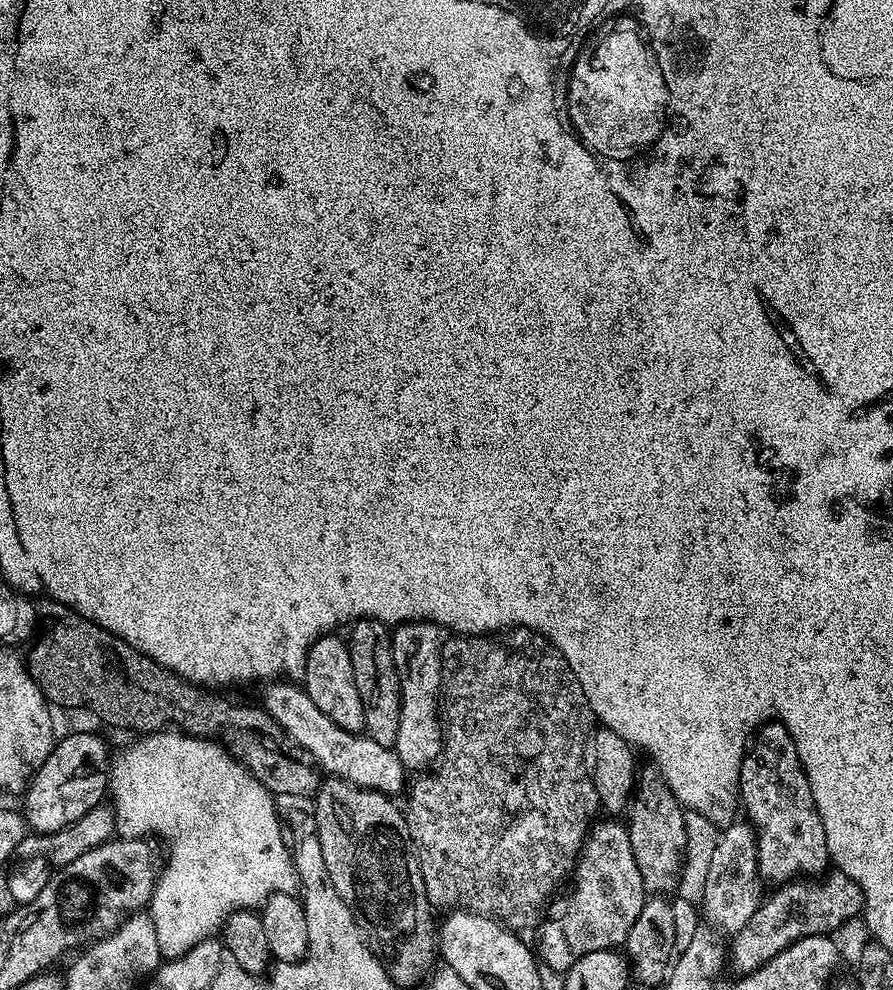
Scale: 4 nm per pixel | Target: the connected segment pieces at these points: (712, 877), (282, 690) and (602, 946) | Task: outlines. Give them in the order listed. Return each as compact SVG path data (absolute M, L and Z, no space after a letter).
M733 822L723 829L712 848L708 873L704 876L704 906L702 916L713 929L734 934L746 926L746 921L760 908L762 881L758 870L756 831L751 823Z
M272 682L265 687L268 689L265 690L264 701L262 701L264 711L269 712L274 718L274 722L278 722L278 726L282 726L284 733L294 743L302 746L302 750L306 750L313 756L317 765L329 777L338 780L348 780L359 788L369 788L375 792L383 792L384 795L393 798L399 797L400 791L402 791L401 793L405 791L406 780L404 784L404 775L406 775L406 769L404 763L400 761L398 754L393 749L386 746L378 746L378 742L374 742L368 735L360 732L351 732L342 726L338 726L338 722L330 722L330 718L326 718L326 714L322 714L322 710L318 710L318 706L314 706L314 702L310 702L310 698L304 692L303 687L296 685L295 688L292 684L280 683L284 682Z
M604 819L608 820L601 824L593 823L587 829L587 839L570 873L570 883L576 888L576 924L564 924L566 936L560 934L564 926L558 924L552 928L548 919L538 928L539 959L545 969L553 968L557 974L567 972L572 963L586 954L619 949L630 934L630 926L634 926L634 918L638 918L646 899L627 827L616 821L619 819Z

